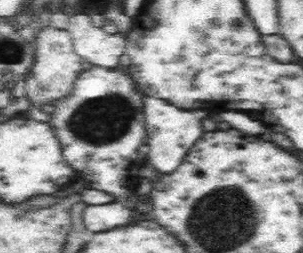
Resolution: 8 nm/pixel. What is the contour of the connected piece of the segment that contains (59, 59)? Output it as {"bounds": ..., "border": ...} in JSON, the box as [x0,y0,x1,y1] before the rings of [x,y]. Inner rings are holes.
{"bounds":[24,26,83,108],"border":[[[45,26],[36,35],[36,38],[39,38],[35,42],[38,55],[35,57],[33,66],[24,79],[26,94],[35,106],[48,108],[55,99],[65,97],[70,93],[72,82],[83,71],[81,67],[82,60],[72,49],[72,40],[68,30],[63,32],[63,30]]]}

